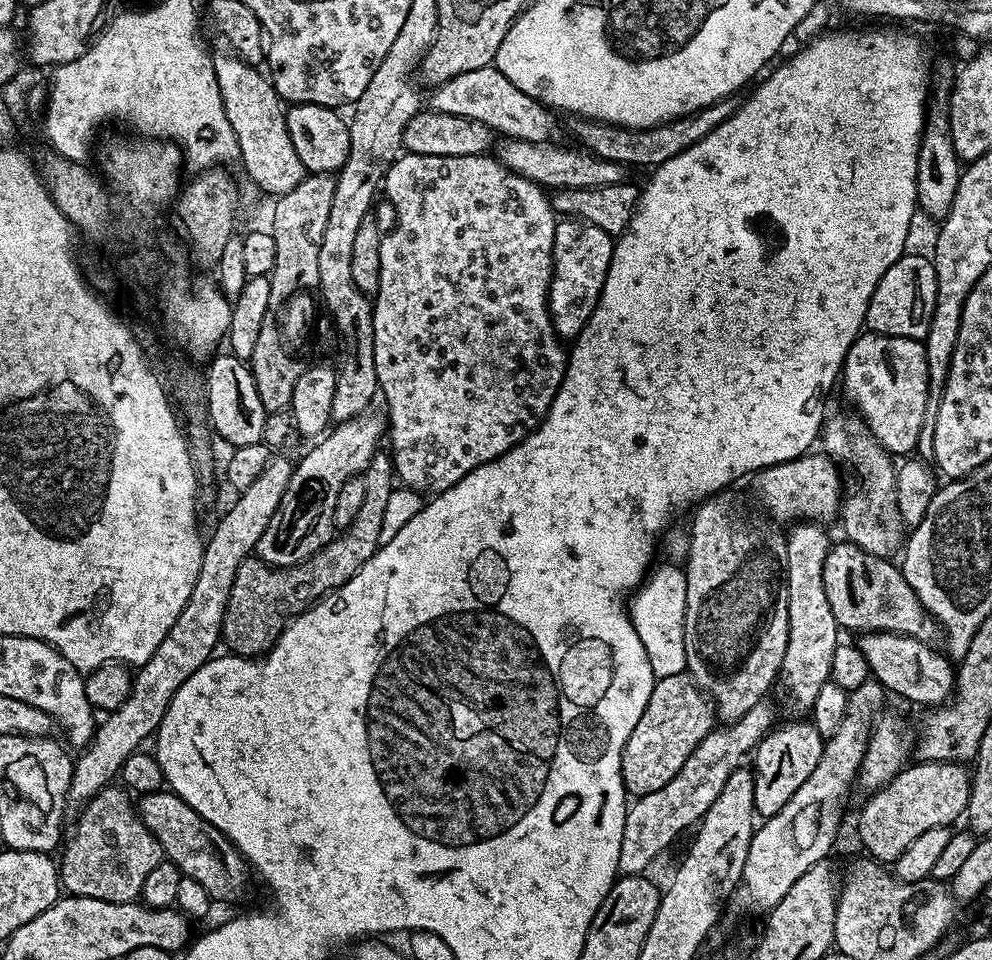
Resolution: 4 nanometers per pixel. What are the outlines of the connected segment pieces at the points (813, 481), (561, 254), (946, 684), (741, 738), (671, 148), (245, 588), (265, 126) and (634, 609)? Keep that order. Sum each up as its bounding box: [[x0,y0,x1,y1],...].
[[751,454,842,526],[548,218,614,339],[858,632,956,710],[618,699,776,876],[571,99,737,170],[220,450,394,658],[212,54,306,197],[628,564,686,679]]

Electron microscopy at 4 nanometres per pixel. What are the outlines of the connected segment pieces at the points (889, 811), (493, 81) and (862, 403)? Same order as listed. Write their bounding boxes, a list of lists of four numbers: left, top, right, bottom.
[[860,762,972,862],[431,68,560,143],[842,331,928,458]]

